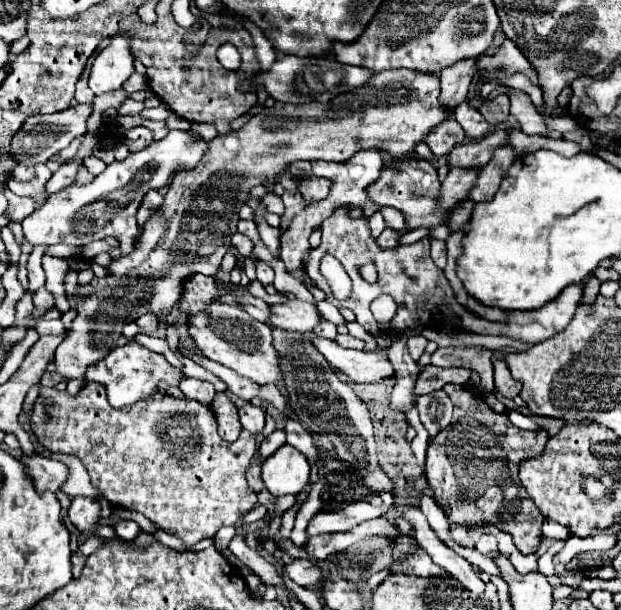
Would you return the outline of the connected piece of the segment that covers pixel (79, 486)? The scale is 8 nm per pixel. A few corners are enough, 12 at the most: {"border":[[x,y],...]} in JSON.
{"border":[[39,443],[39,455],[70,468],[62,492],[70,496],[100,496],[86,468],[68,454],[51,453]]}

